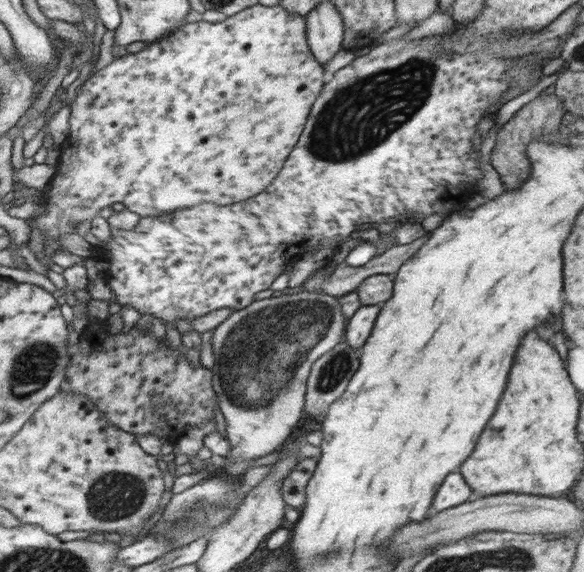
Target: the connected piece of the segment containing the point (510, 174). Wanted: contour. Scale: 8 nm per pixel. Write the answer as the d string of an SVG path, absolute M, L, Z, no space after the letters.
M541 92L501 126L496 136L496 143L490 156L490 162L501 176L505 190L520 188L520 185L530 176L531 162L527 157L527 146L532 141L542 137L551 143L567 144L567 140L562 138L559 132L561 120L566 112L564 103L554 93L546 95Z

